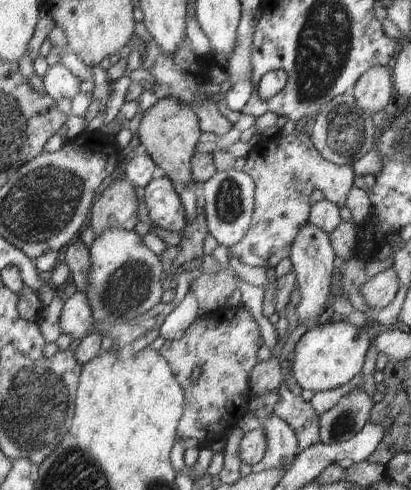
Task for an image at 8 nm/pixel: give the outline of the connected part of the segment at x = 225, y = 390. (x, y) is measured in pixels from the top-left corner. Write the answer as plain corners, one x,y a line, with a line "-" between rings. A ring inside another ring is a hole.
242,305
236,308
224,307
197,318
186,331
184,337
179,340
168,340
158,353
167,361
169,368
179,386
185,391
185,408
182,419
177,429
177,440
197,439
202,448
210,448
215,441
225,439
227,433
238,426
240,420
251,409
253,394
249,379
253,367
257,365
257,353
261,346
258,345
260,338
258,327
251,311
-
194,369
201,369
197,381
191,379

